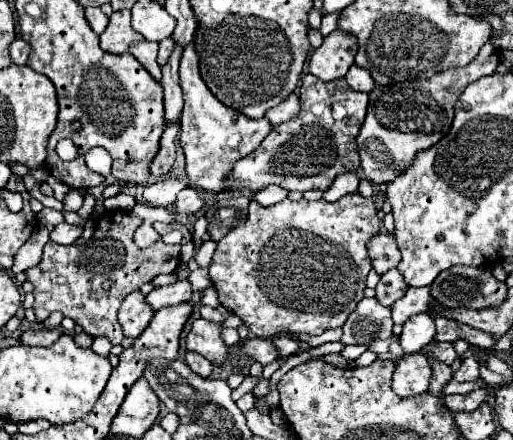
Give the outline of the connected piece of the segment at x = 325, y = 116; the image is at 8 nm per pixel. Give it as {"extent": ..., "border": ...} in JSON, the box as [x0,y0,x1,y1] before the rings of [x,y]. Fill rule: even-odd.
{"extent":[225,75,367,191],"border":[[[303,75],[301,79],[301,87],[299,87],[299,101],[301,101],[301,111],[297,117],[293,117],[287,123],[275,125],[269,135],[261,141],[261,145],[249,153],[247,157],[241,157],[235,167],[229,171],[229,175],[225,177],[225,189],[227,191],[259,191],[263,187],[269,185],[279,185],[287,191],[309,191],[309,189],[321,189],[325,191],[337,175],[347,173],[347,171],[357,171],[359,169],[359,157],[357,157],[357,143],[355,137],[363,125],[365,119],[365,111],[367,111],[367,93],[361,91],[353,91],[349,89],[345,79],[335,79],[335,81],[321,81],[315,75]],[[333,103],[341,103],[347,109],[345,119],[335,121],[333,119]]]}

